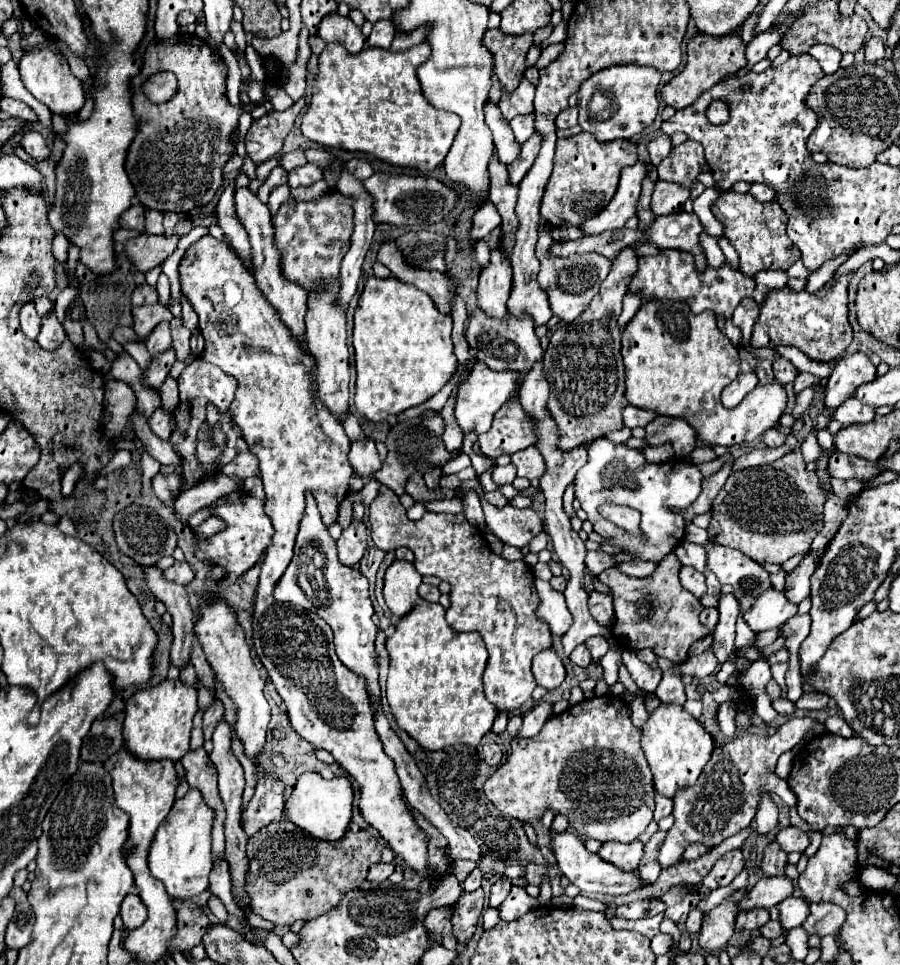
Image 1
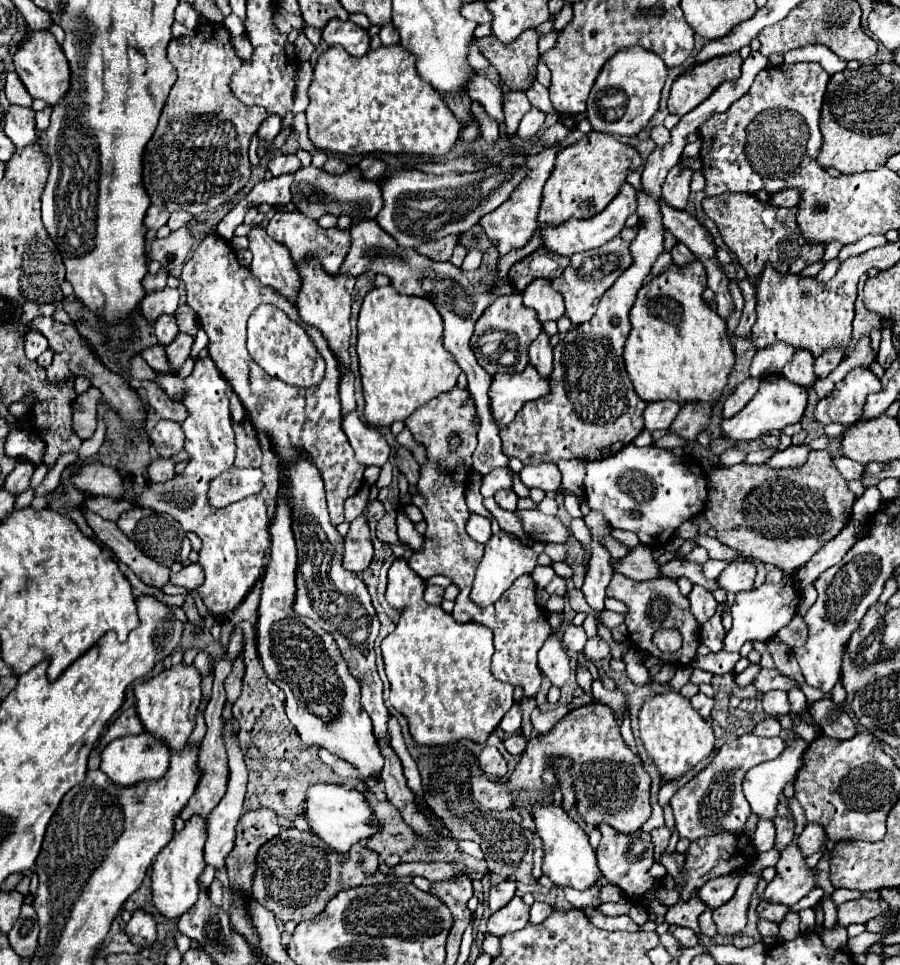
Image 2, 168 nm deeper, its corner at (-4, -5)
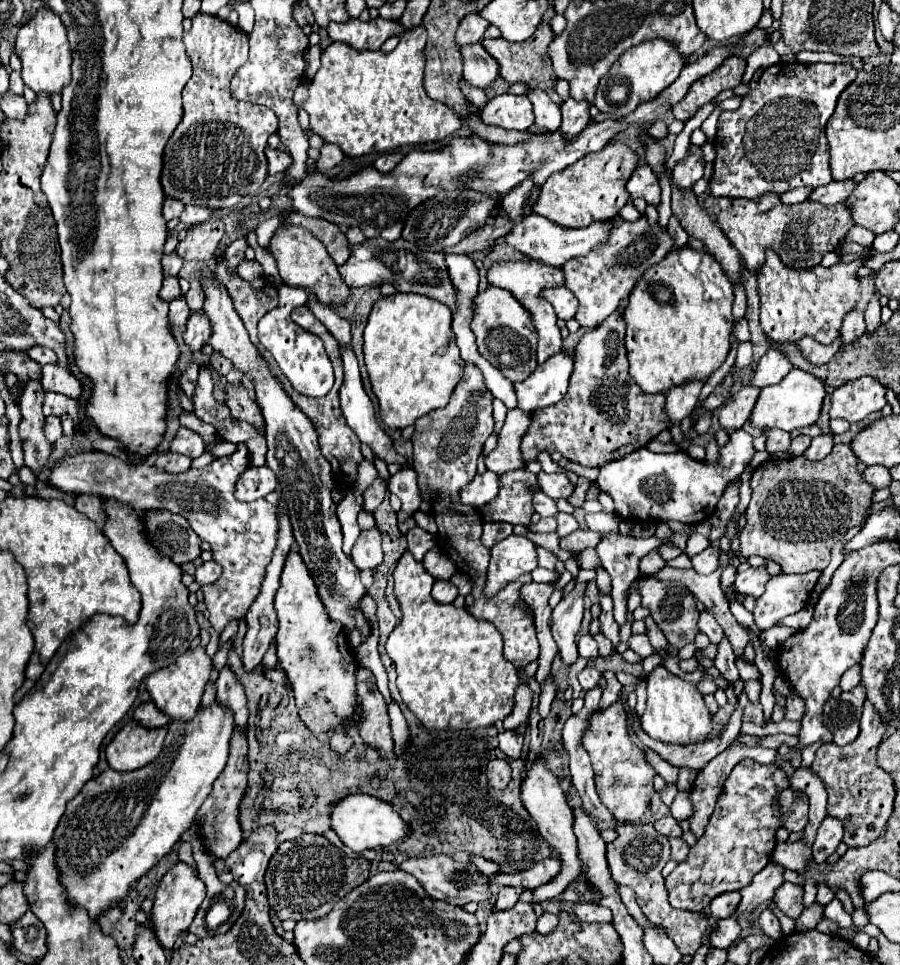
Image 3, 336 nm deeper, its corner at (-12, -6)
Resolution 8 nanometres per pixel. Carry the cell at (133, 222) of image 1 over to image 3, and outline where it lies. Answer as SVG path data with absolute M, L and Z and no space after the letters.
M167 198L165 204L163 204L163 218L165 220L171 220L171 218L179 218L179 214L183 212L183 204L179 200L173 200L173 198Z

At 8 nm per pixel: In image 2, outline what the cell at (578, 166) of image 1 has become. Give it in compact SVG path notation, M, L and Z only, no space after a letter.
M591 131L581 141L559 151L555 169L545 183L541 209L539 209L539 225L559 225L571 217L589 219L601 213L619 193L625 177L637 171L643 165L641 155L631 145L617 141L613 135Z

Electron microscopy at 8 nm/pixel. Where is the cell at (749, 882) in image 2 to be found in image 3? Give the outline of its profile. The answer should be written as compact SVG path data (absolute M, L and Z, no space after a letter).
M769 862L765 870L755 874L751 884L741 890L741 902L737 906L737 914L751 914L761 902L773 898L775 888L783 882L783 866Z

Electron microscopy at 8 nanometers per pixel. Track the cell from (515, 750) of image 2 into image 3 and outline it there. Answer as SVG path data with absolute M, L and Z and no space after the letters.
M523 728L517 730L505 730L499 734L499 748L509 756L509 758L521 758L521 748L523 748Z

